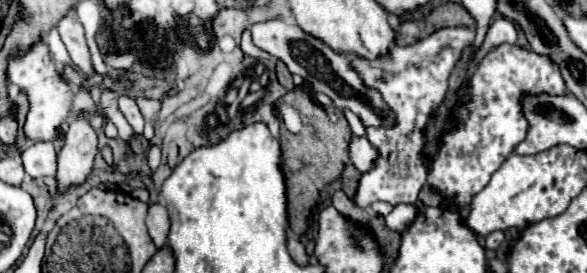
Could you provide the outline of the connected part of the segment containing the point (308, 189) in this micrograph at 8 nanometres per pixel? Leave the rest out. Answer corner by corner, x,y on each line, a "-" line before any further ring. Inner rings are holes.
299,88
289,92
283,100
285,102
303,102
303,130
299,134
291,134
285,126
281,126
283,172
287,178
287,198
291,202
289,204
291,214
297,214
297,216
291,216
289,226
297,236
301,236
307,232
309,216
311,216
311,210
321,196
321,190
327,184
331,184
333,180
341,178
343,168
349,162
349,144
351,144
353,134
351,134
351,128
347,126
345,118
341,118
337,124
333,124
329,120
327,110
323,106
319,106
317,102
313,102
-
303,200
305,200
305,204
303,204
-
303,212
305,212
305,220
303,220

